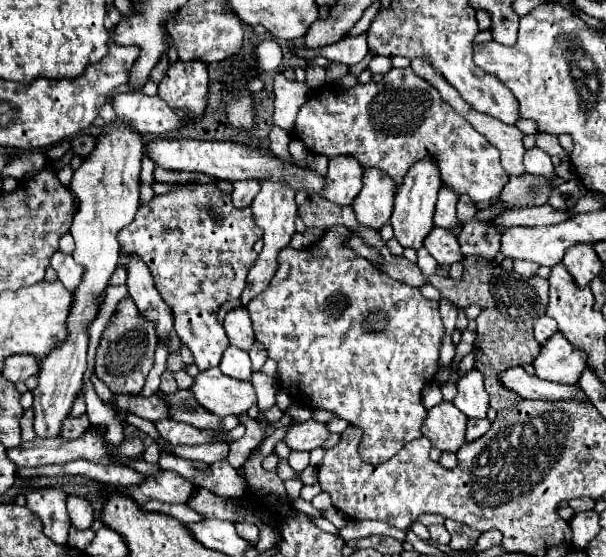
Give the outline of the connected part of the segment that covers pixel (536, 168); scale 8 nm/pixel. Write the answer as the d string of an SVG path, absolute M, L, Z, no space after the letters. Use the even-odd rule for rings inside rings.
M532 147L530 151L526 151L524 167L532 175L544 175L548 179L554 179L554 165L550 161L550 155L538 147Z

